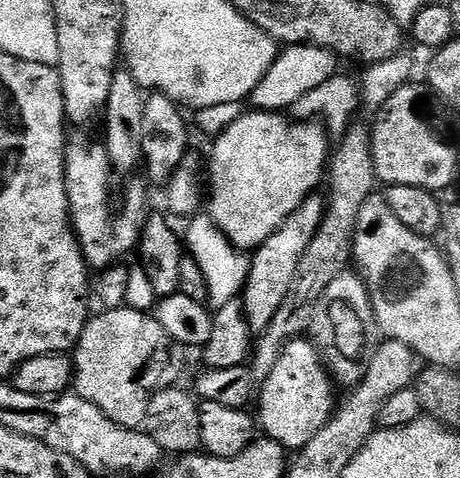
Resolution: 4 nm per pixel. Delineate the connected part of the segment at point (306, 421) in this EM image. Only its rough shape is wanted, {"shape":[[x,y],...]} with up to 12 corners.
{"shape":[[312,341],[283,348],[260,383],[259,426],[302,450],[335,409]]}

